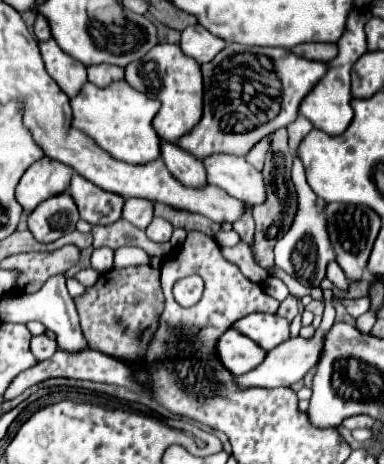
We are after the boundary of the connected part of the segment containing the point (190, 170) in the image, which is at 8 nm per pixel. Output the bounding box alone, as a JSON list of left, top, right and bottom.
[161,142,207,186]

